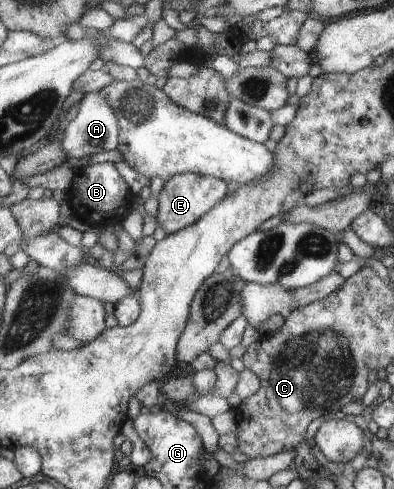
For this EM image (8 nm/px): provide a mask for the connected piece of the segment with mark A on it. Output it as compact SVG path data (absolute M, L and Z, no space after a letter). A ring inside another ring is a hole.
M88 92L79 104L78 115L67 126L65 150L69 158L83 158L91 154L99 154L119 148L119 118L109 102L109 98L101 92Z

